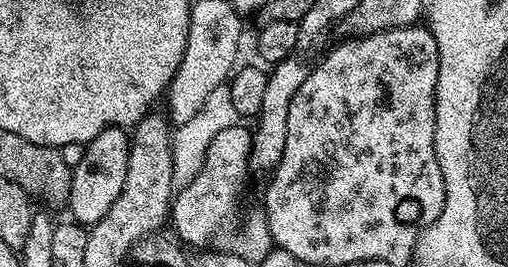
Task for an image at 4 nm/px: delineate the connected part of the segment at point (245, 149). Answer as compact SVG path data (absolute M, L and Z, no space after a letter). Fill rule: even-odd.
M242 123L229 126L229 130L221 130L213 142L209 142L209 154L205 154L205 166L201 166L197 178L193 178L186 187L180 189L174 197L169 213L170 227L175 227L174 235L184 245L203 244L207 236L211 236L235 212L235 199L249 177L251 162L250 127L243 128Z

